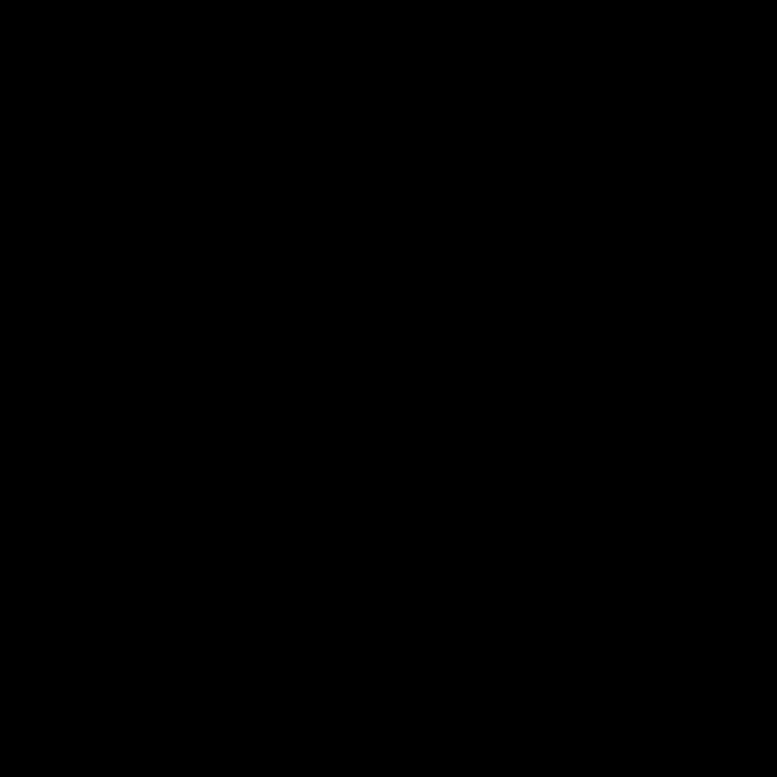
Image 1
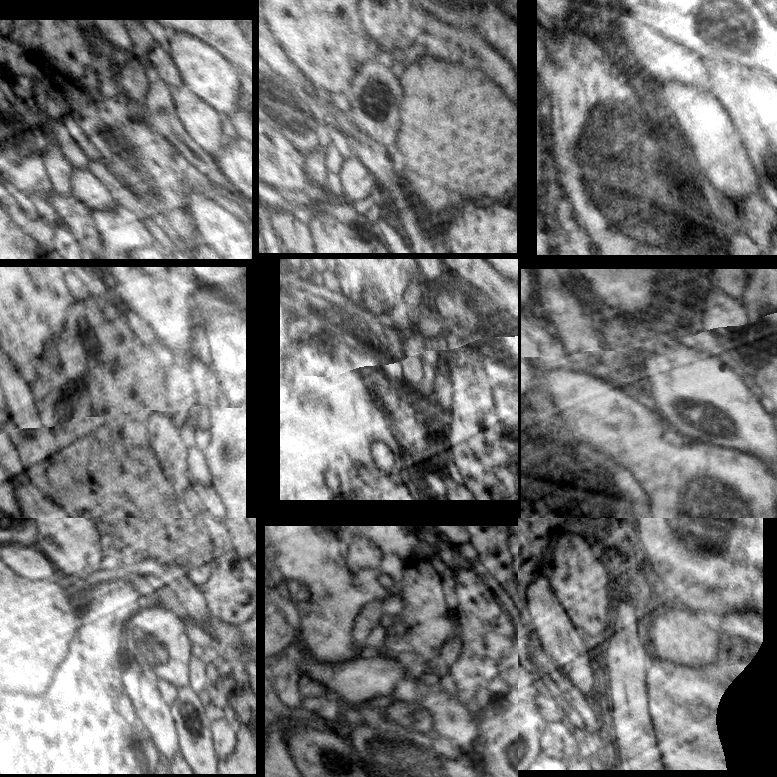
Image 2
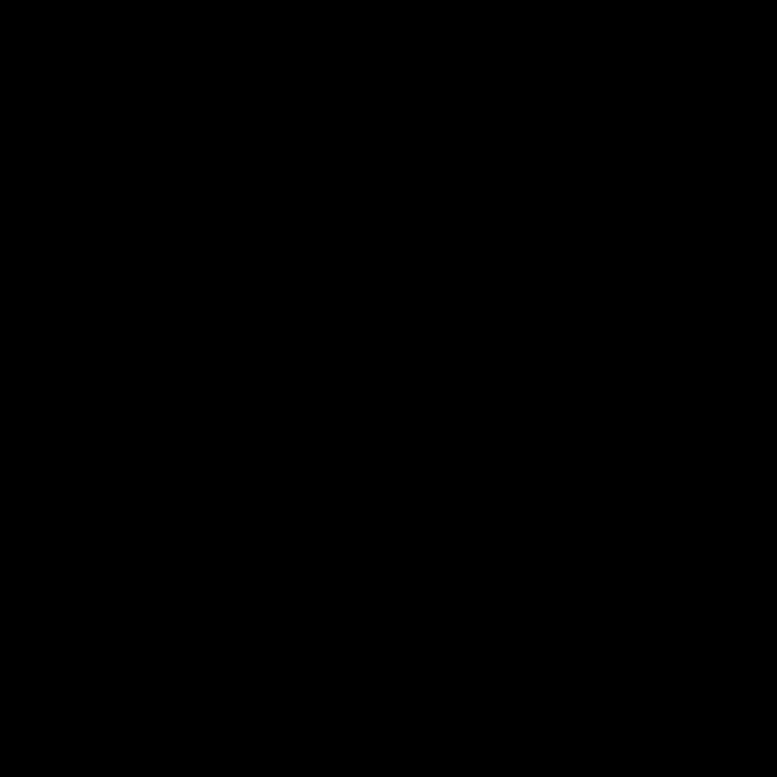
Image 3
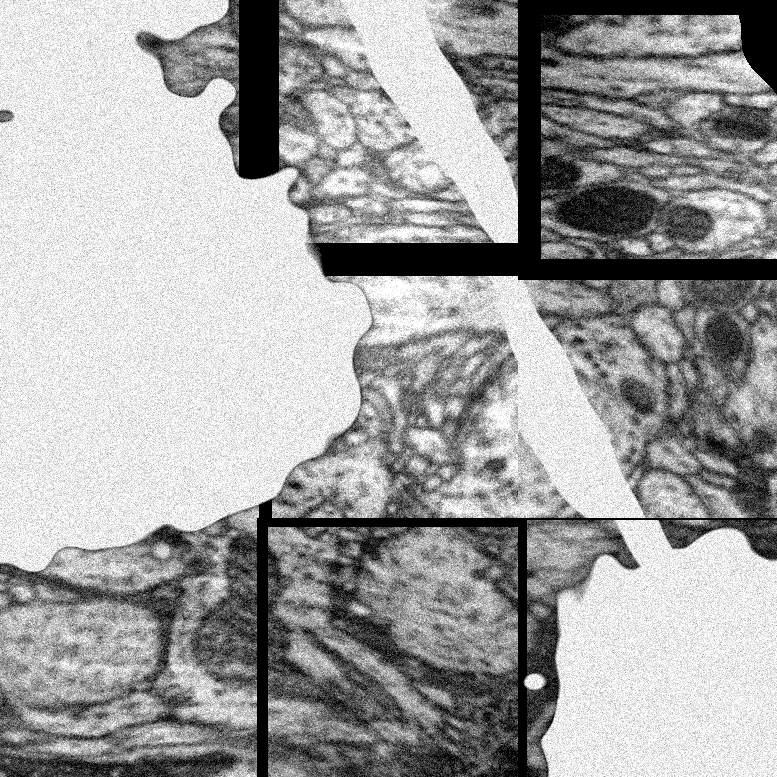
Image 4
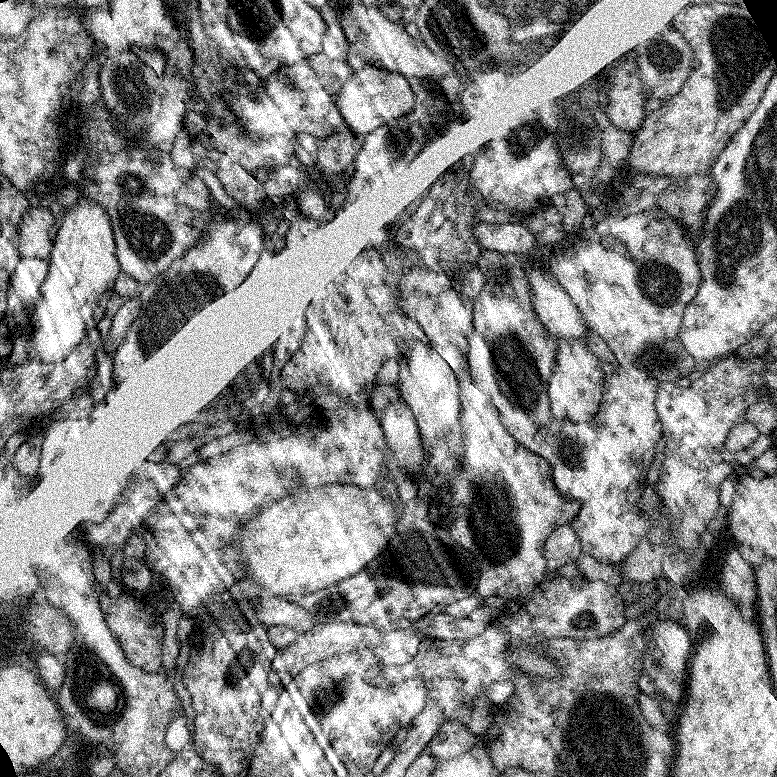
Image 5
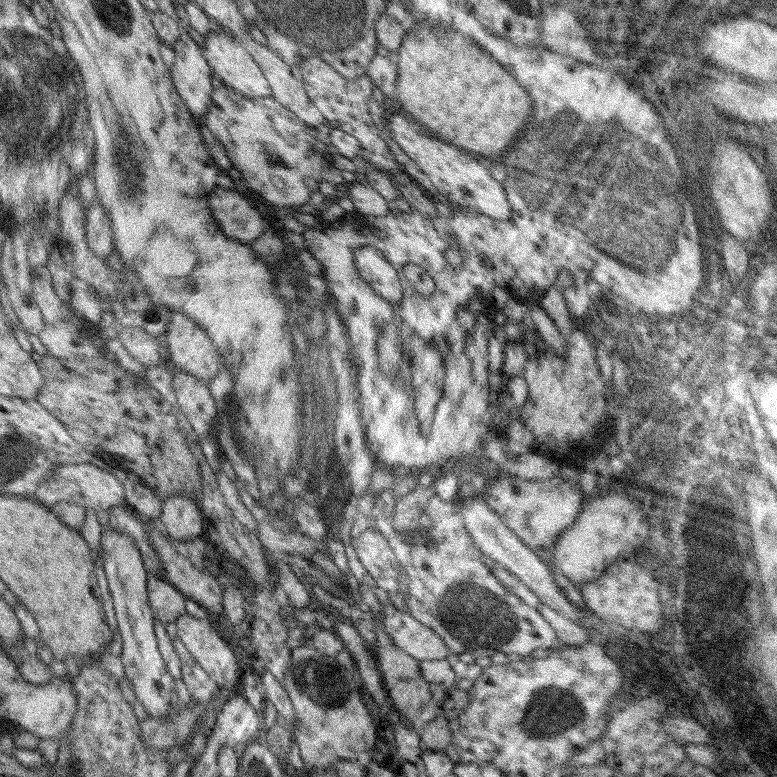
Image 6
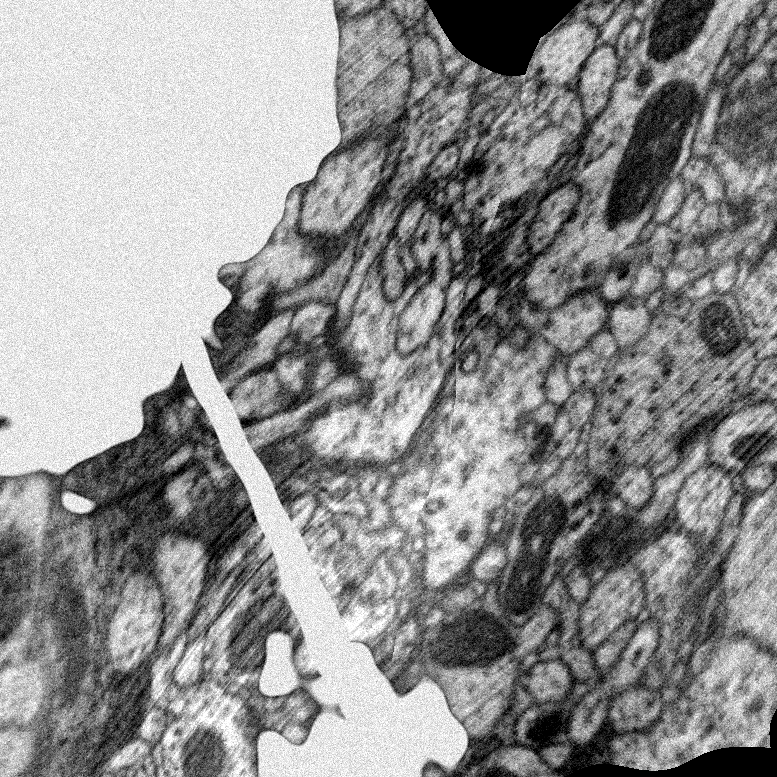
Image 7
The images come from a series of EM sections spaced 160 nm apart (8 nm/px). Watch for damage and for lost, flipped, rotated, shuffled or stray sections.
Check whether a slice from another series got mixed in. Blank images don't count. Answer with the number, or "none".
5

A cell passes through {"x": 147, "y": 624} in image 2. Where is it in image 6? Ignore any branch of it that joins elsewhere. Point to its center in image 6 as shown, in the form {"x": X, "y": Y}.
{"x": 219, "y": 660}

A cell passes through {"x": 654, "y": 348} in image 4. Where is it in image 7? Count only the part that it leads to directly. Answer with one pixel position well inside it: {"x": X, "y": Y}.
{"x": 369, "y": 613}

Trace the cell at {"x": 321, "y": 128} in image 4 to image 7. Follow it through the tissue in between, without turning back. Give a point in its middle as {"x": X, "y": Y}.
{"x": 757, "y": 435}

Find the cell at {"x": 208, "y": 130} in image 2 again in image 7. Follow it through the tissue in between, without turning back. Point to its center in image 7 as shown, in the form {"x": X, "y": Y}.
{"x": 597, "y": 81}

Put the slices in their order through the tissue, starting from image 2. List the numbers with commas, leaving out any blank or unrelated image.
2, 7, 6, 4

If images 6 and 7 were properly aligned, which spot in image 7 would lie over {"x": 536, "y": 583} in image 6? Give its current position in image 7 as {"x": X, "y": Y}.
{"x": 210, "y": 595}

